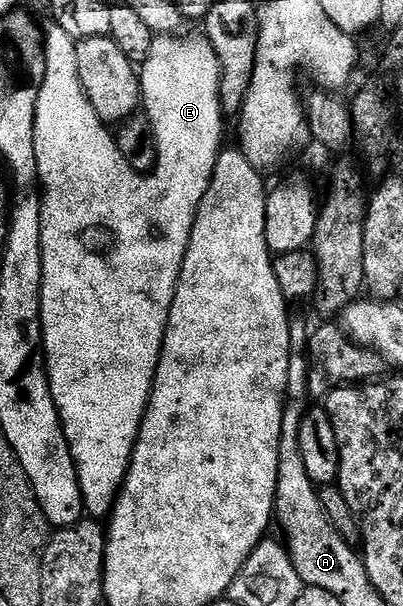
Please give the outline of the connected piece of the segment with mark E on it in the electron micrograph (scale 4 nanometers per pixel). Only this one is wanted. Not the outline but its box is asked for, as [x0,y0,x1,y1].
[35,22,225,518]

